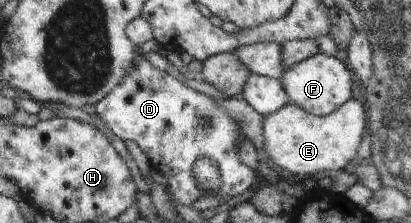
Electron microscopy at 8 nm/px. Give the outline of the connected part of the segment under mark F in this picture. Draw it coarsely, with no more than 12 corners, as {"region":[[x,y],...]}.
{"region":[[317,53],[278,79],[289,103],[323,117],[353,98],[345,65]]}

